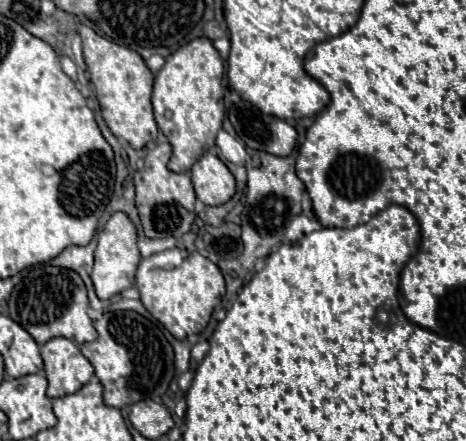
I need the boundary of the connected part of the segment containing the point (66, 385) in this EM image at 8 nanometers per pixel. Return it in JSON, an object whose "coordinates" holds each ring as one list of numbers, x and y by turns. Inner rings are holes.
{"coordinates":[[52,338,40,346,44,372,48,378,48,398,74,394,94,374,92,364,82,356,76,342,68,338]]}

